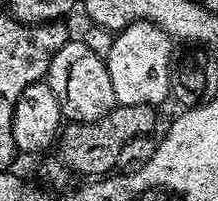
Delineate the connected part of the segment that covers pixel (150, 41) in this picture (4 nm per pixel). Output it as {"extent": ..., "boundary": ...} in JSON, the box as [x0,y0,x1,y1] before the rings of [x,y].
{"extent":[104,21,176,108],"boundary":[[[145,21],[129,23],[111,39],[114,40],[109,40],[104,58],[108,77],[112,80],[115,104],[120,107],[144,105],[161,108],[161,103],[171,98],[170,78],[176,58],[175,40],[155,23]]]}

